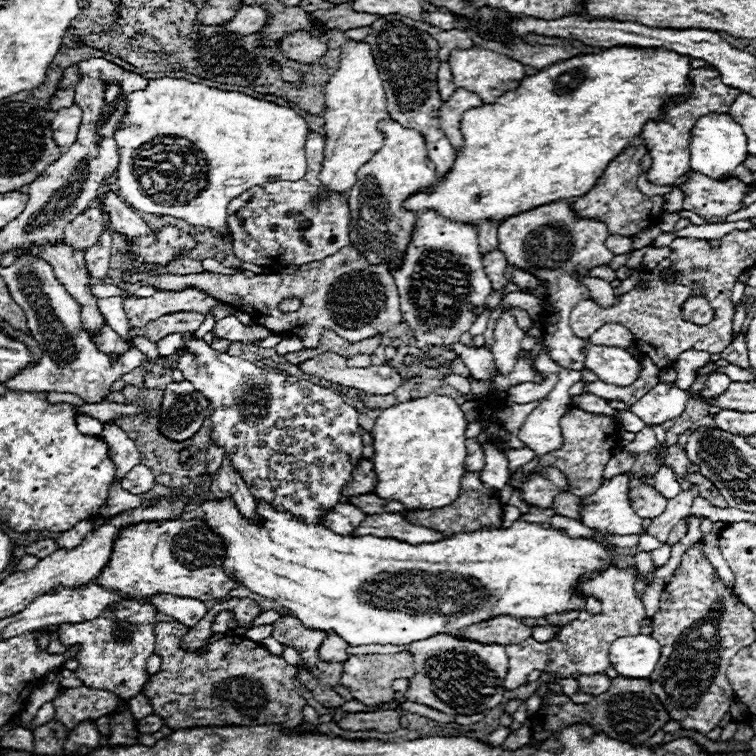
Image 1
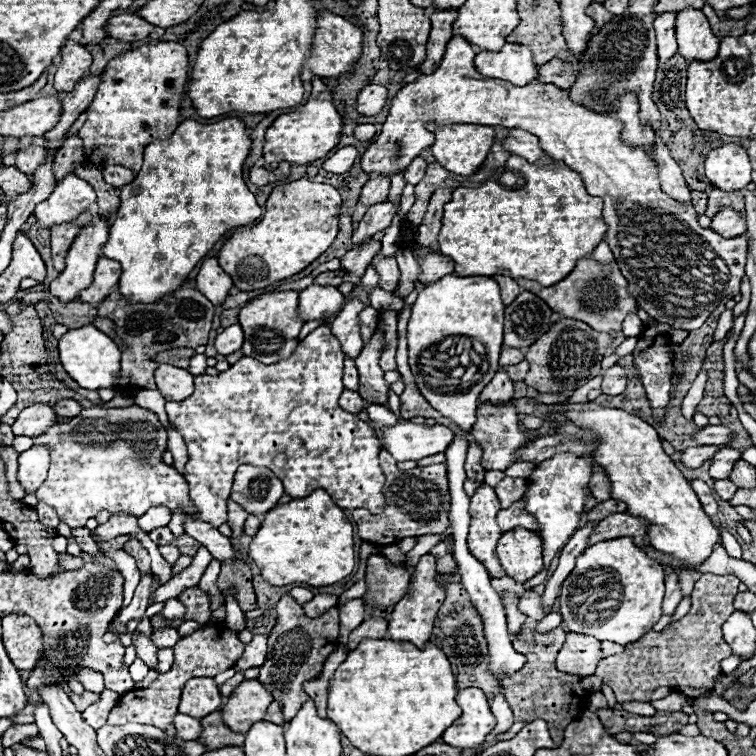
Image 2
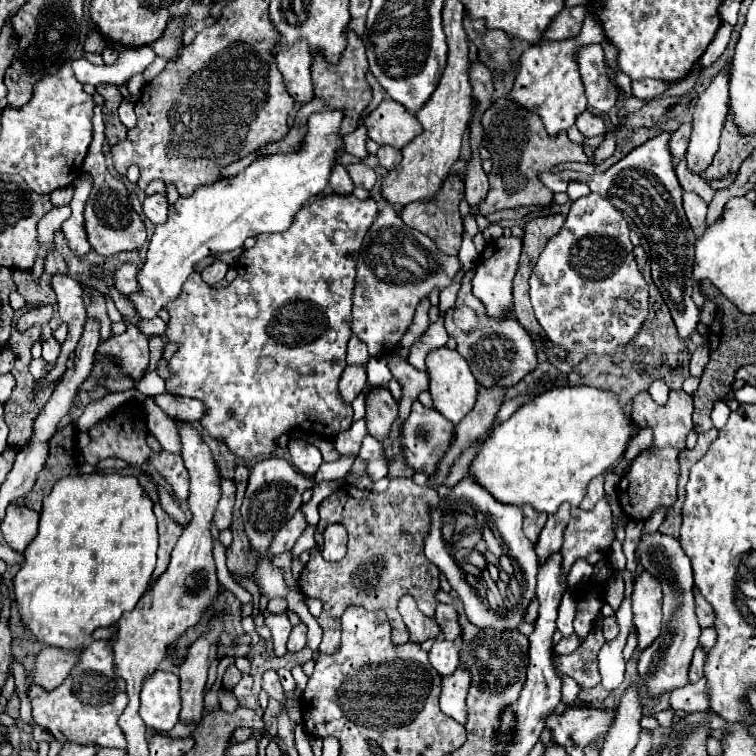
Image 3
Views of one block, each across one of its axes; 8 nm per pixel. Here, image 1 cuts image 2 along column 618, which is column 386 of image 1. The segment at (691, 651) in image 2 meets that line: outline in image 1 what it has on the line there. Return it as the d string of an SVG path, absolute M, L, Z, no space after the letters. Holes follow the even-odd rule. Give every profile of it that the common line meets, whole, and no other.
M398 652L398 654L362 654L362 656L350 656L344 664L344 674L340 682L348 686L354 694L354 698L366 706L386 704L392 700L392 680L398 678L412 678L416 674L414 670L414 658L410 652Z

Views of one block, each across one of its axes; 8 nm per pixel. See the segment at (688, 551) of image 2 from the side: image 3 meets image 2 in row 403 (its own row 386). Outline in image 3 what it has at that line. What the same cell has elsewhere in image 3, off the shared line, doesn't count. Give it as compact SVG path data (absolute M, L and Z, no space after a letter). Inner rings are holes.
M594 386L554 388L522 404L506 422L492 430L492 434L480 444L468 476L474 476L474 480L478 480L478 484L482 484L482 488L486 488L502 504L530 504L538 512L554 514L562 502L578 506L586 496L588 482L616 464L634 434L636 428L624 416L614 394L602 392Z

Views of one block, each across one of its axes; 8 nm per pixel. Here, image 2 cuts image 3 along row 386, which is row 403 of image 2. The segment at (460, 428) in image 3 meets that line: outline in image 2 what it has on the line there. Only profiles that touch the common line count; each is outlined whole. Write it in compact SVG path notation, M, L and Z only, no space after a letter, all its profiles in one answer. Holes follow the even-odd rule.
M498 370L492 382L482 390L480 402L494 402L494 404L504 404L512 398L514 394L514 384L508 380L506 372Z

